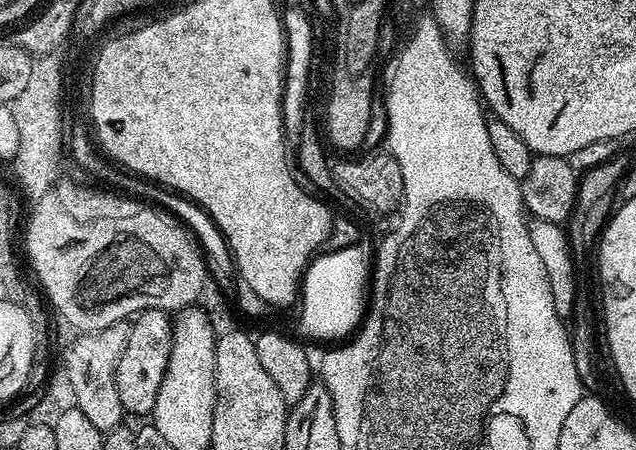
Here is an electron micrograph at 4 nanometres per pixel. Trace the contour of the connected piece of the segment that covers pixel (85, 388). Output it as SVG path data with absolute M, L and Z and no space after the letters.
M122 320L114 322L102 332L85 332L84 341L76 343L68 355L70 379L78 379L78 385L74 387L78 393L76 407L80 413L84 413L84 417L88 417L88 421L92 421L92 425L96 425L96 429L104 433L121 427L124 423L124 410L117 388L115 369L125 346L128 345L132 324L131 320Z

